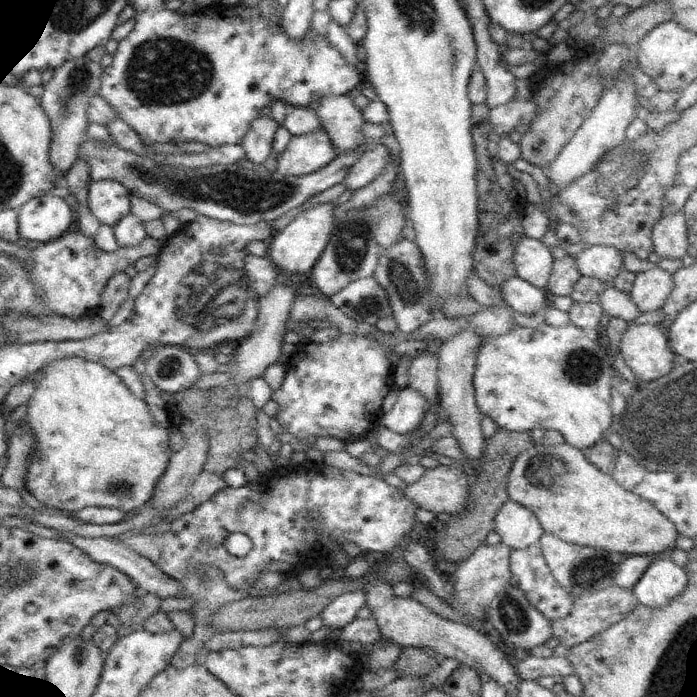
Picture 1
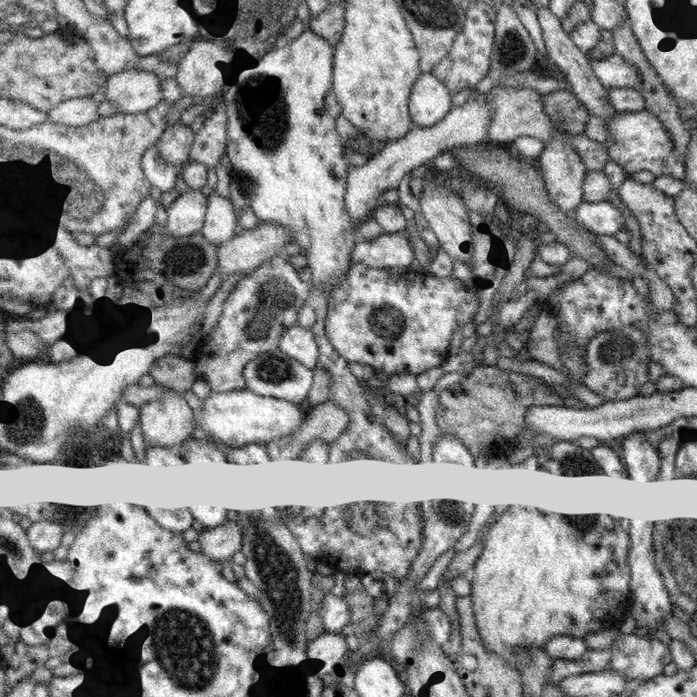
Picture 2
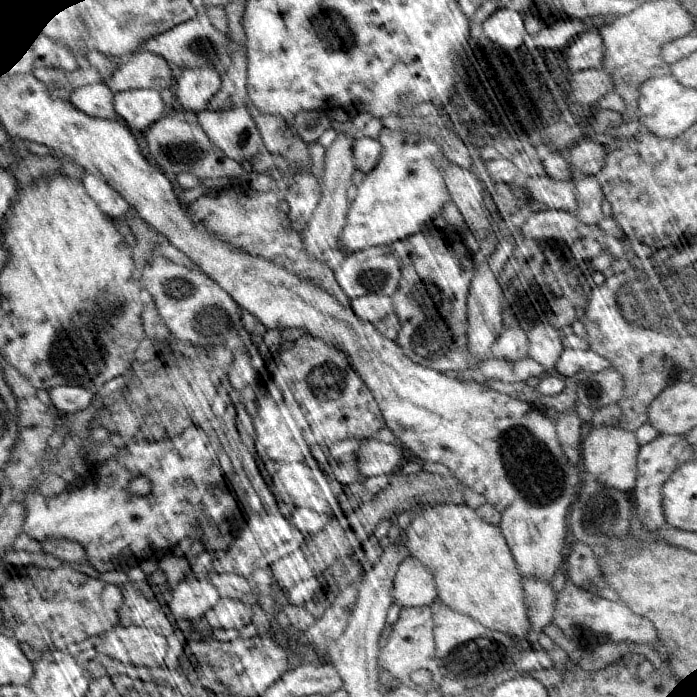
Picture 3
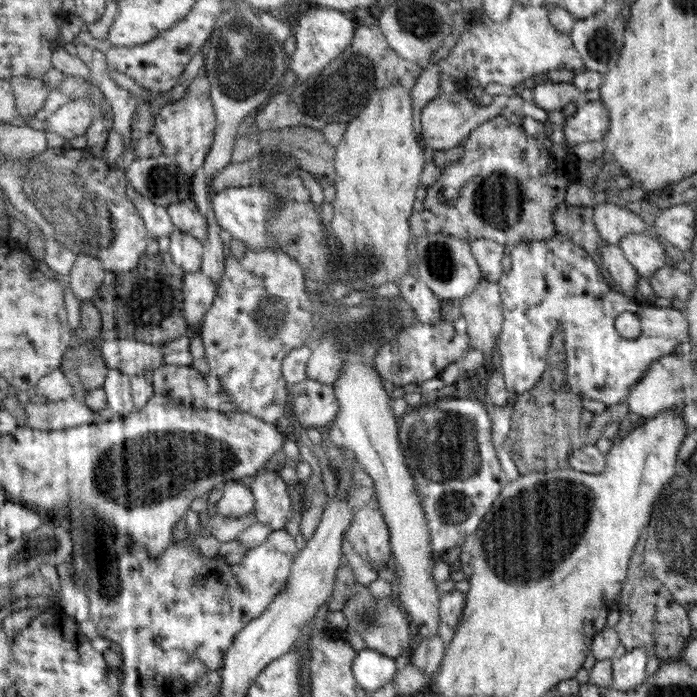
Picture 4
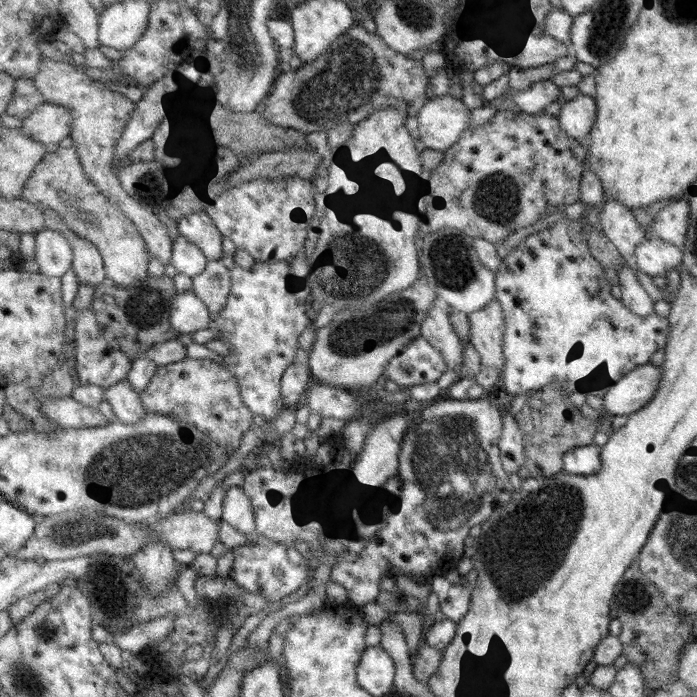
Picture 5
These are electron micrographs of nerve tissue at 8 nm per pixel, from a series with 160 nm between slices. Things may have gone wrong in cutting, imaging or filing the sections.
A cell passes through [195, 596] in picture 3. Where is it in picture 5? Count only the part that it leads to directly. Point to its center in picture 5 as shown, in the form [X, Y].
[655, 258]

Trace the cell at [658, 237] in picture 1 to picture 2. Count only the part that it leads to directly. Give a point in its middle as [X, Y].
[76, 112]

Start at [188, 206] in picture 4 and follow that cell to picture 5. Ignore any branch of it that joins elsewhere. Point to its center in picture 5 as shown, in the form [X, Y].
[197, 227]

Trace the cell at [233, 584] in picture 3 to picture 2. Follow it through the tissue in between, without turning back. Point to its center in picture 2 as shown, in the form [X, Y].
[562, 174]

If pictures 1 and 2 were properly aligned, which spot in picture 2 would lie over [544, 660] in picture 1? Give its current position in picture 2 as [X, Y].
[529, 11]

